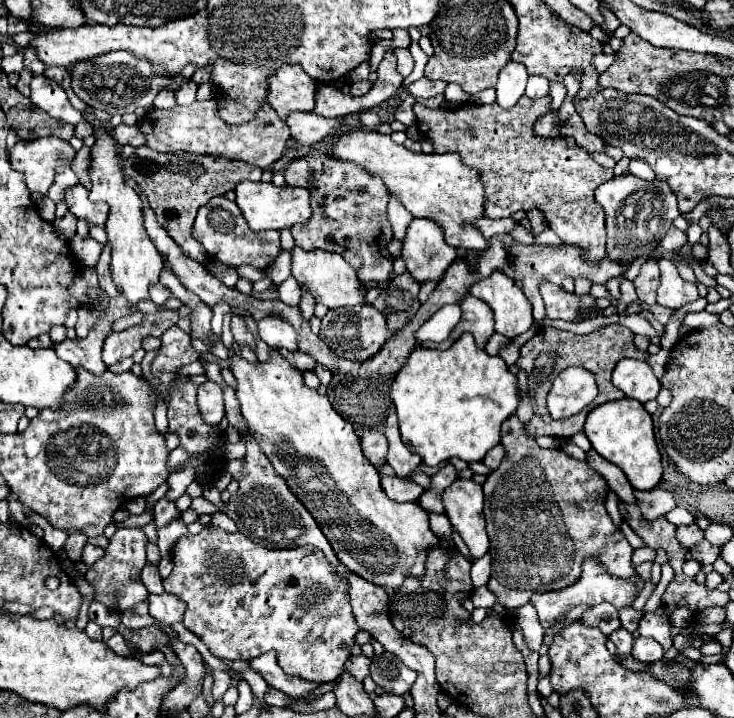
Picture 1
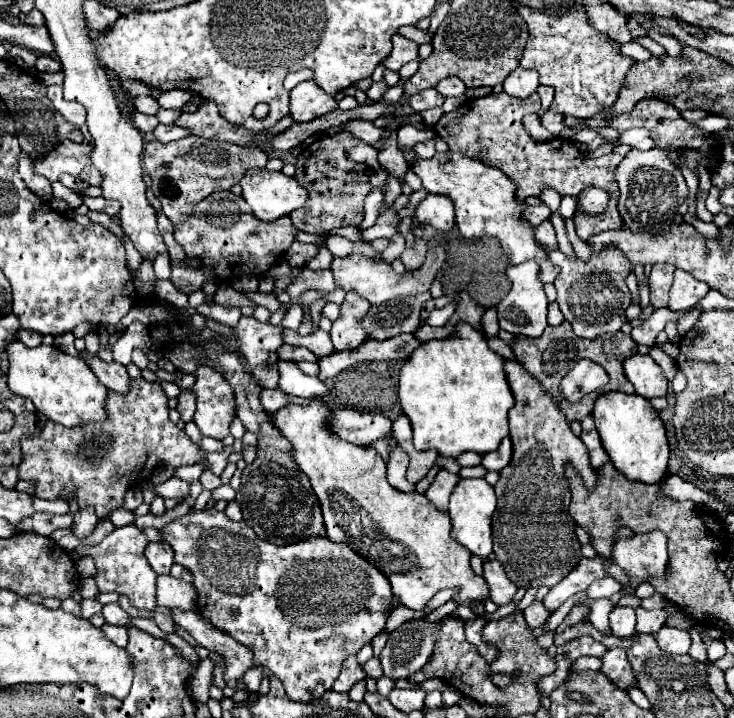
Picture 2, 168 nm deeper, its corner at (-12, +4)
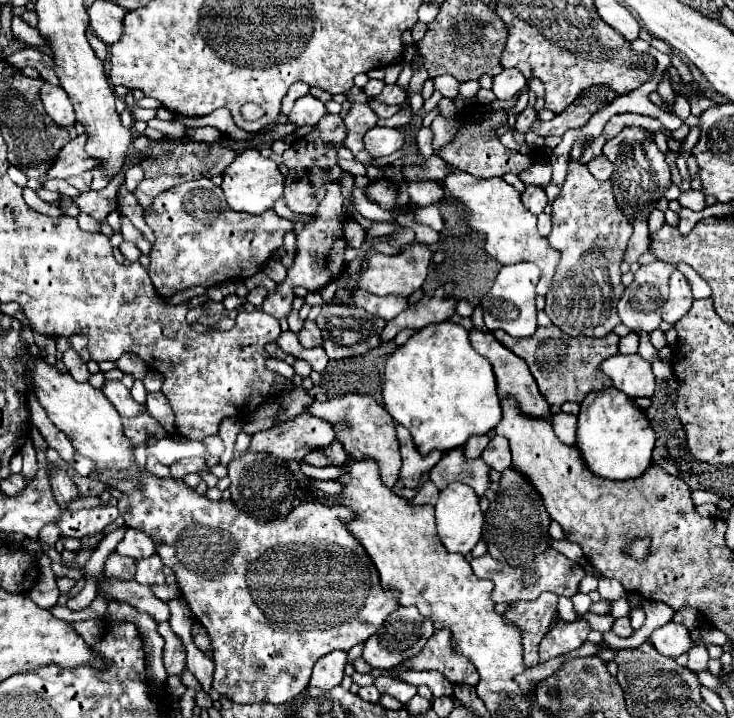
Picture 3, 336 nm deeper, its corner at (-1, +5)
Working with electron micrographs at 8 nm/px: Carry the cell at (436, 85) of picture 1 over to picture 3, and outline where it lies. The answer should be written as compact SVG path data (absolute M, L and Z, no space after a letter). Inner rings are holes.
M451 75L435 77L433 87L435 87L435 91L439 91L443 97L449 97L449 99L455 99L457 93L459 93L459 81L453 79Z

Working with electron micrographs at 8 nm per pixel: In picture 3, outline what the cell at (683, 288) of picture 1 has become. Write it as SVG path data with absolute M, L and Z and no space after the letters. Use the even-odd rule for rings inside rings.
M675 269L669 277L669 299L661 307L663 321L675 325L685 315L685 311L689 311L691 303L693 303L691 287L689 287L685 275L679 269Z

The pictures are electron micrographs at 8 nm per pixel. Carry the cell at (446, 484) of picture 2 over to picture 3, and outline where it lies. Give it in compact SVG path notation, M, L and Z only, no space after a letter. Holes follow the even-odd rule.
M427 481L427 483L421 487L421 491L411 499L411 503L413 503L413 505L423 505L423 503L435 505L435 503L437 503L437 497L439 497L439 489L437 489L431 481Z

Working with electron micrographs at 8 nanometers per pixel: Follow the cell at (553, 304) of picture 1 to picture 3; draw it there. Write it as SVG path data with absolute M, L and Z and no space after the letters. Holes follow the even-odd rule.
M571 161L567 179L561 187L559 197L553 203L553 229L547 237L549 245L561 253L561 261L557 265L555 277L549 285L549 291L545 295L545 313L553 321L553 325L561 327L561 331L569 335L587 335L587 337L605 337L609 335L621 321L617 317L617 303L625 291L621 285L621 271L619 265L623 261L627 241L633 233L631 225L627 223L625 215L617 211L615 207L615 195L611 189L611 181L597 181L593 175L589 175L587 167L581 163Z

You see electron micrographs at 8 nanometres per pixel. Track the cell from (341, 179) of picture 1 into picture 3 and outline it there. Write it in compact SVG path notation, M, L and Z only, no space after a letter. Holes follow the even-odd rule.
M327 113L321 123L317 123L317 129L309 133L307 137L295 139L291 147L283 153L283 163L289 169L289 175L285 179L285 203L295 213L315 213L317 205L325 197L325 185L327 183L339 183L343 177L343 169L339 167L337 149L345 147L347 129L339 115Z

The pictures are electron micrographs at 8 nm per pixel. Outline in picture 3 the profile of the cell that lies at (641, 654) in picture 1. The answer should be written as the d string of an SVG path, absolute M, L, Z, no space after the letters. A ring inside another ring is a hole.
M673 621L655 629L649 639L653 647L665 657L679 657L681 653L687 653L687 649L691 647L689 631L683 625L677 625Z

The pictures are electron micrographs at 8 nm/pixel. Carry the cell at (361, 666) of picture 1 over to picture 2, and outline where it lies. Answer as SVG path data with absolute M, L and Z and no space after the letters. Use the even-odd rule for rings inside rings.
M348 656L344 660L344 664L342 664L342 672L336 678L332 690L336 690L336 692L348 692L362 678L366 678L366 674L364 674L362 666L356 662L356 656Z

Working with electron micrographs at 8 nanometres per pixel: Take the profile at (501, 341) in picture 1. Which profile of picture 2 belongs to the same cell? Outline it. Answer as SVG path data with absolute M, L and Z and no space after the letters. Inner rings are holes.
M492 314L482 316L482 328L484 328L484 332L486 332L488 336L496 336L498 330L500 330L500 326L498 326L498 318L492 316Z

